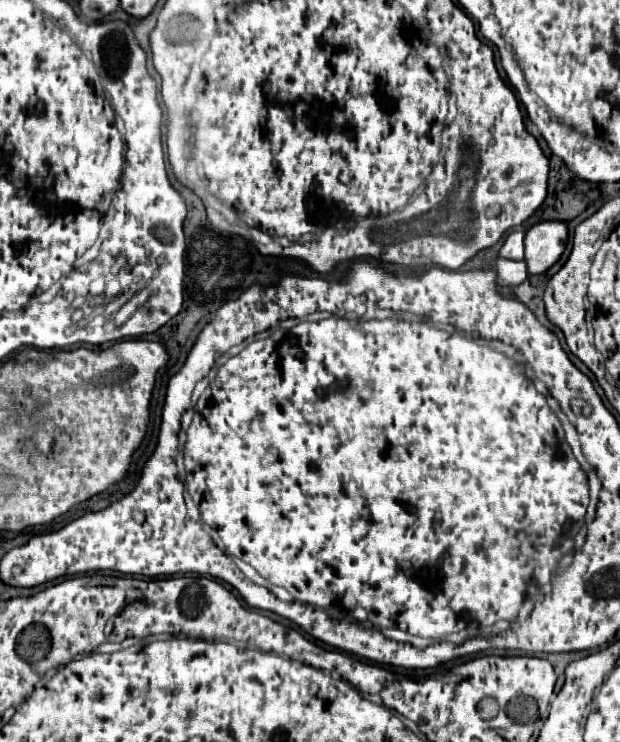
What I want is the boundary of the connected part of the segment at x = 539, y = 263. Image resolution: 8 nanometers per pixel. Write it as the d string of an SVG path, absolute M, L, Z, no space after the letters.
M548 220L548 222L534 224L526 232L526 254L524 254L526 262L530 262L530 274L546 272L562 256L566 248L566 238L568 238L568 224L564 220Z

